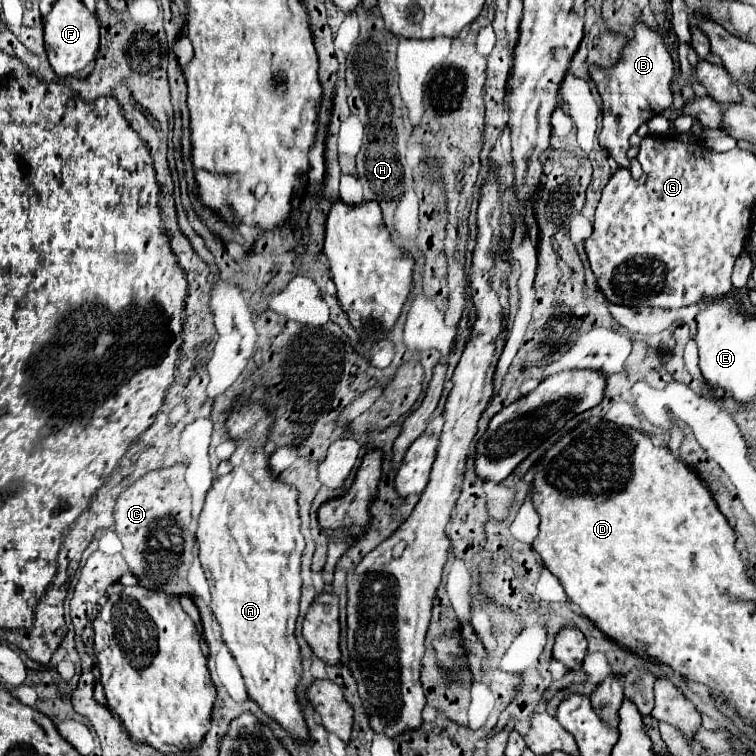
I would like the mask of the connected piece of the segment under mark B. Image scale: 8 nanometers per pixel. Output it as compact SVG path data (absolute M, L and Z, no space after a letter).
M638 19L634 23L634 35L628 39L618 61L610 67L590 65L590 77L602 97L604 123L600 131L600 145L614 157L618 165L630 167L628 137L636 133L642 123L672 105L670 83L674 77L674 63L662 41L662 35Z

